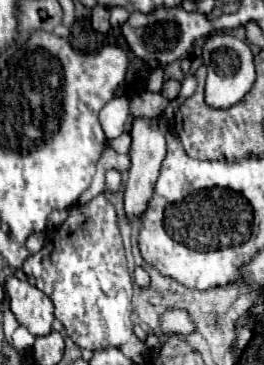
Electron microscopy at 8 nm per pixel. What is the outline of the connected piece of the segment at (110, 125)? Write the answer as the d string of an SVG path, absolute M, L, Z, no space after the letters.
M115 96L99 112L99 120L103 124L103 132L105 132L107 140L113 140L123 132L125 120L128 119L130 114L129 105L130 99L127 96Z

